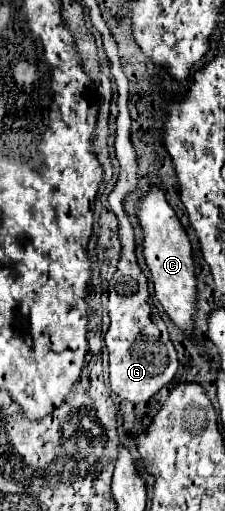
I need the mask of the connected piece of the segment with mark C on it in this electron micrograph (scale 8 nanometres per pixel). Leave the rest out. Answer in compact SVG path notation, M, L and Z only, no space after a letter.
M151 185L149 191L137 201L137 213L135 213L141 229L143 229L143 257L149 267L155 295L161 301L165 313L171 317L171 321L183 329L187 335L193 331L193 303L197 295L197 283L193 275L193 253L191 253L191 243L189 237L177 219L175 211L165 199L165 193L157 187Z

